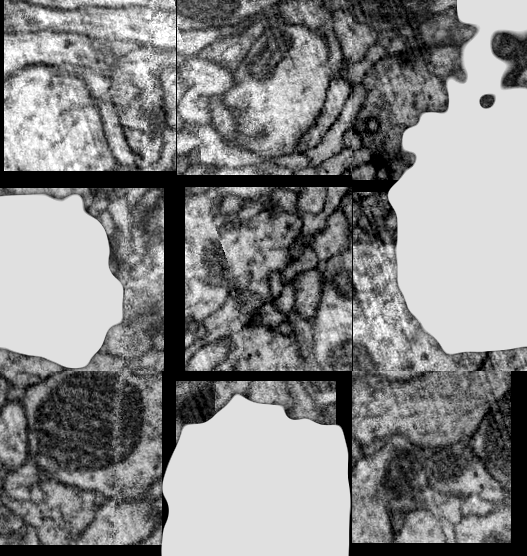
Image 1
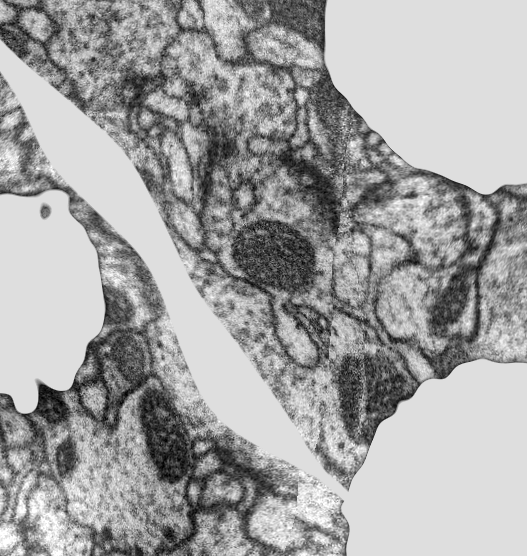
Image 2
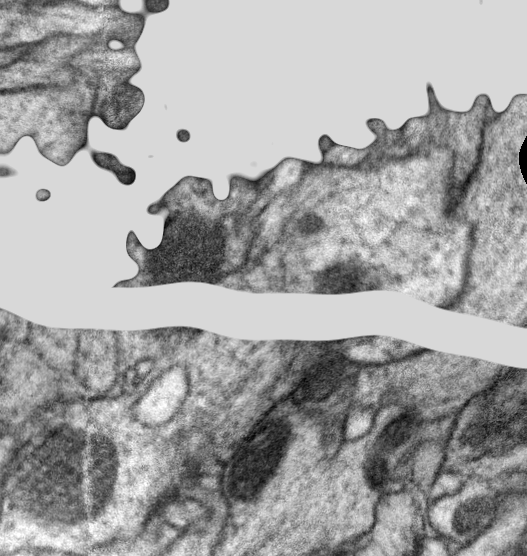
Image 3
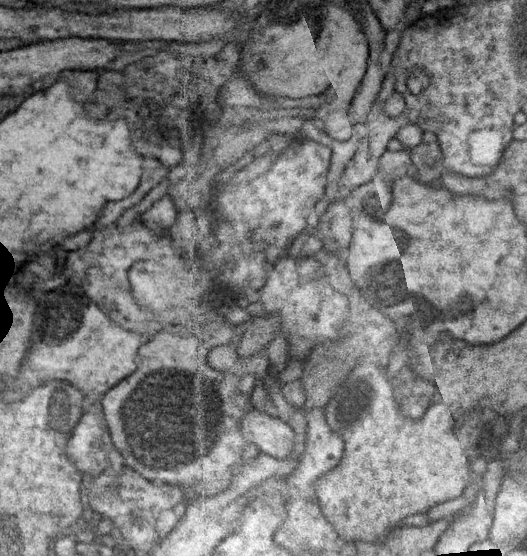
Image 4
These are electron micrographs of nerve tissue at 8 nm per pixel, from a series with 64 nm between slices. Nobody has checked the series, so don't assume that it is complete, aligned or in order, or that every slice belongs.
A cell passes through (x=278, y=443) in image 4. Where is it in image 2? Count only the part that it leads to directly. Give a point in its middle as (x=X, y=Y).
(x=219, y=488)

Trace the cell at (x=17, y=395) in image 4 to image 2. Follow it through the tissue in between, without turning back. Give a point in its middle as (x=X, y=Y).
(x=429, y=312)

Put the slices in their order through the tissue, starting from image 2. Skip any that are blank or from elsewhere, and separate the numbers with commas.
2, 3, 1, 4

